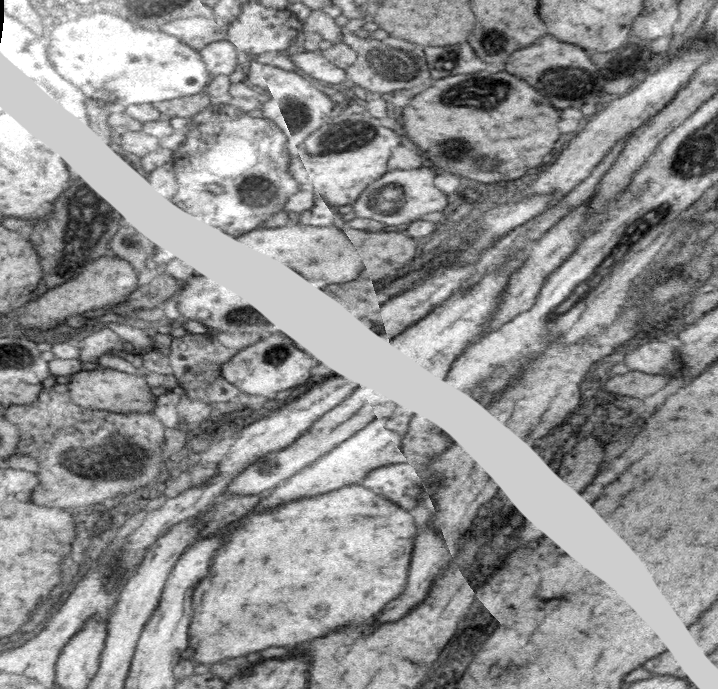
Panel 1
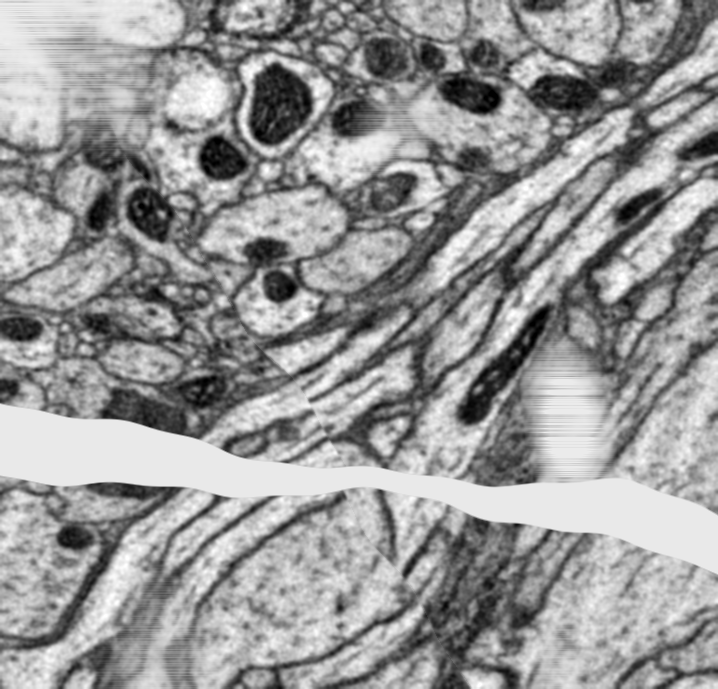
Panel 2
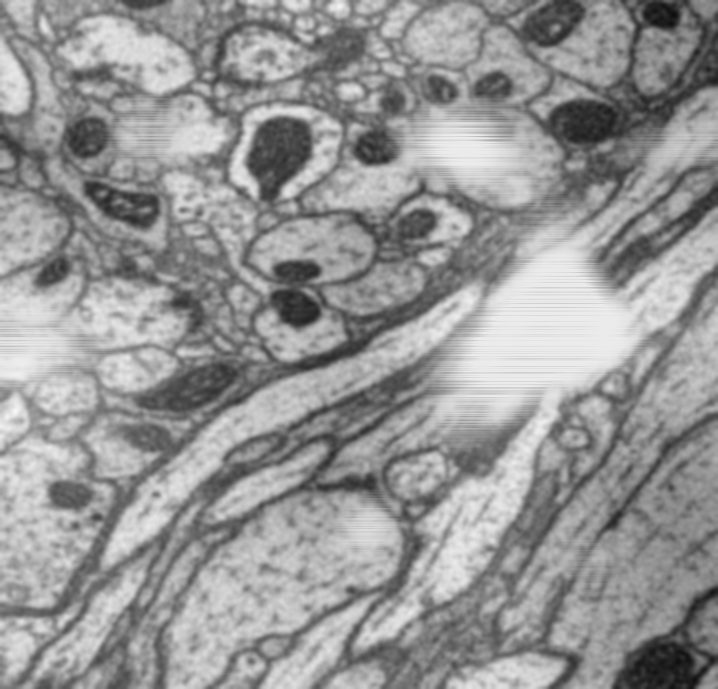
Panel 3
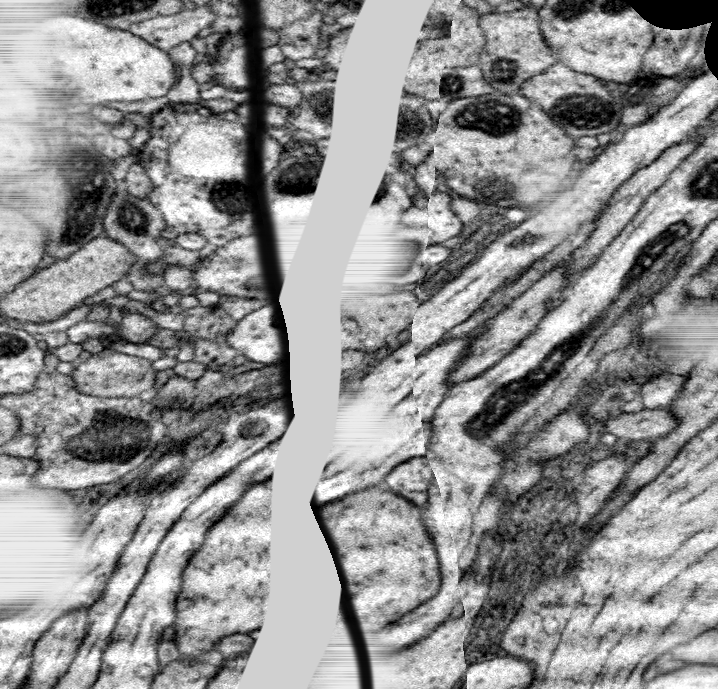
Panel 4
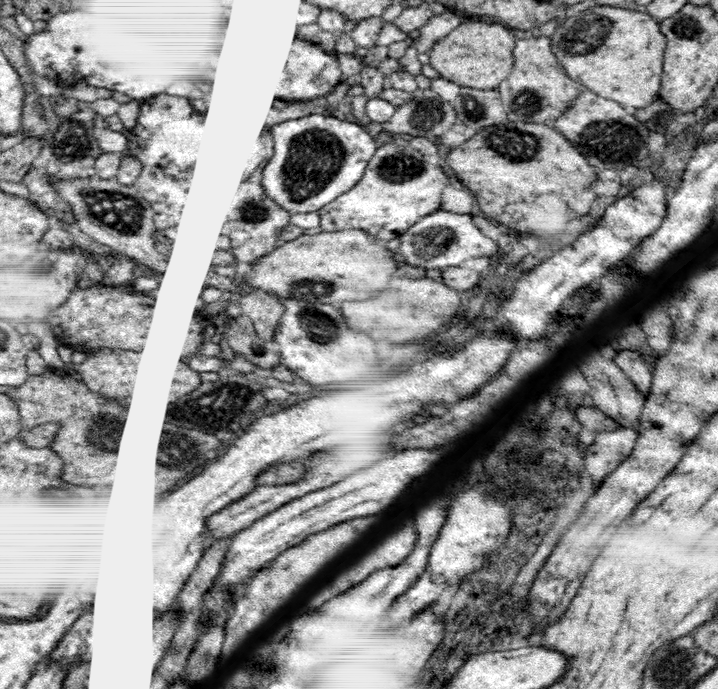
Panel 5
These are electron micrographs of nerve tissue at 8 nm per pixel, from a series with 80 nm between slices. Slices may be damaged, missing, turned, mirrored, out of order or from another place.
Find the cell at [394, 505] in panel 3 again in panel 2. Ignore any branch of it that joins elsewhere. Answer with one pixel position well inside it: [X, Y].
[457, 336]

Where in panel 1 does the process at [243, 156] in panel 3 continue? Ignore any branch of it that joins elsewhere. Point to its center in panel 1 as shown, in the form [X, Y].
[295, 107]

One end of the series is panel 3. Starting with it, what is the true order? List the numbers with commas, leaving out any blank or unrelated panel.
3, 5, 2, 4, 1

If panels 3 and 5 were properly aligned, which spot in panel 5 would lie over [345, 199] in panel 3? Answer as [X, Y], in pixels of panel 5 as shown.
[370, 213]

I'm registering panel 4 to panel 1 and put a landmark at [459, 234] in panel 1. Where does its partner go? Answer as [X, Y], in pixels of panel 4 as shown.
[469, 261]

